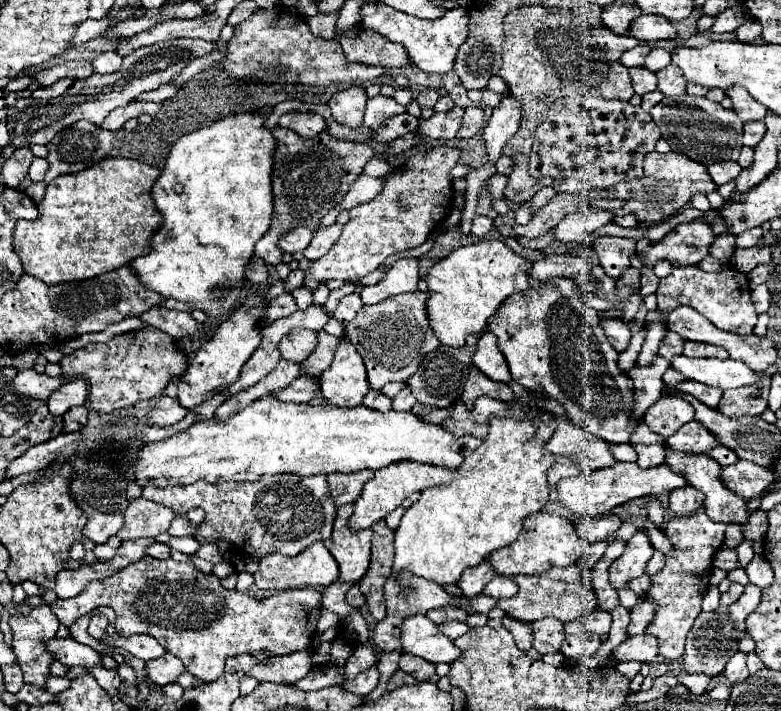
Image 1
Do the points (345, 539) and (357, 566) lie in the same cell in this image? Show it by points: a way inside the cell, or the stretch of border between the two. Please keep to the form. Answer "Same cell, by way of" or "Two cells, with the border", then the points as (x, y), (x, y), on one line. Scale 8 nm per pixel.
Same cell, by way of (360, 564)

